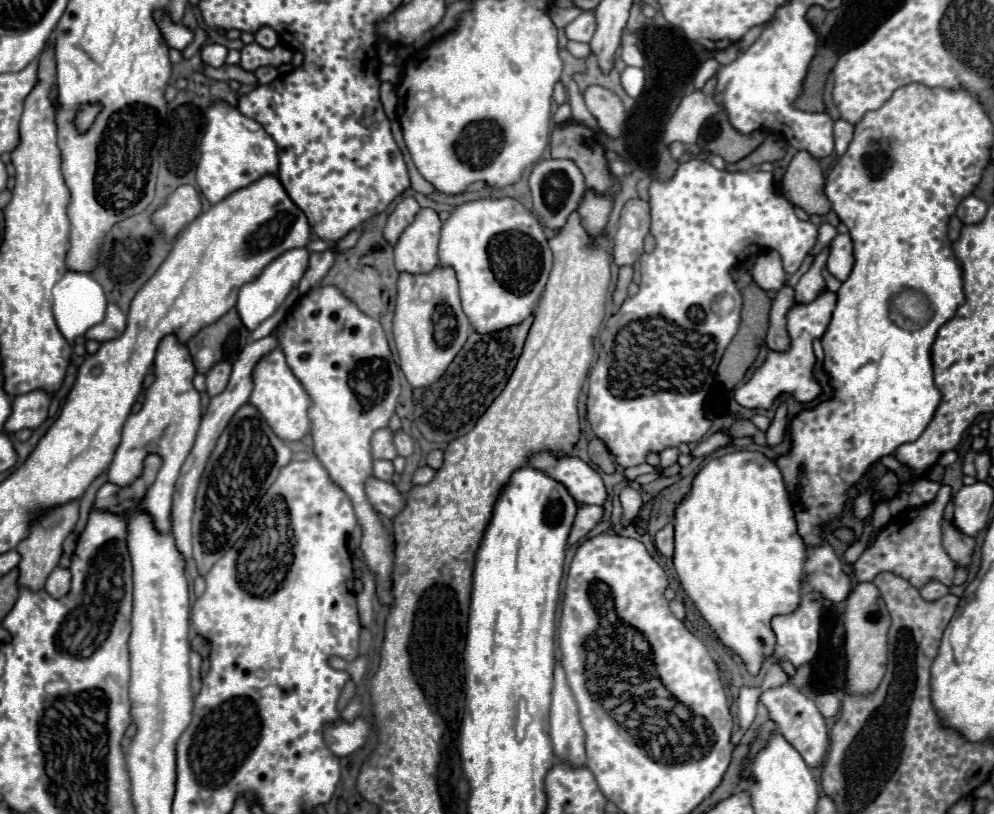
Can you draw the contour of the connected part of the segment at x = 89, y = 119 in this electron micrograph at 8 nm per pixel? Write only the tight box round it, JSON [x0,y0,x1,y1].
[76,104,98,132]

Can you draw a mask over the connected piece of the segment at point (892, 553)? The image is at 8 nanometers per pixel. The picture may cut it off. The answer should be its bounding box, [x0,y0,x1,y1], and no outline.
[854,486,956,588]

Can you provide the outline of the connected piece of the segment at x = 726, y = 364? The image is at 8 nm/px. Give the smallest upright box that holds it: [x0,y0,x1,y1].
[718,266,772,390]

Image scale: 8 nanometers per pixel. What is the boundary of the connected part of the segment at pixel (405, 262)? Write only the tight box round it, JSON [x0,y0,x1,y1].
[394,208,442,274]

